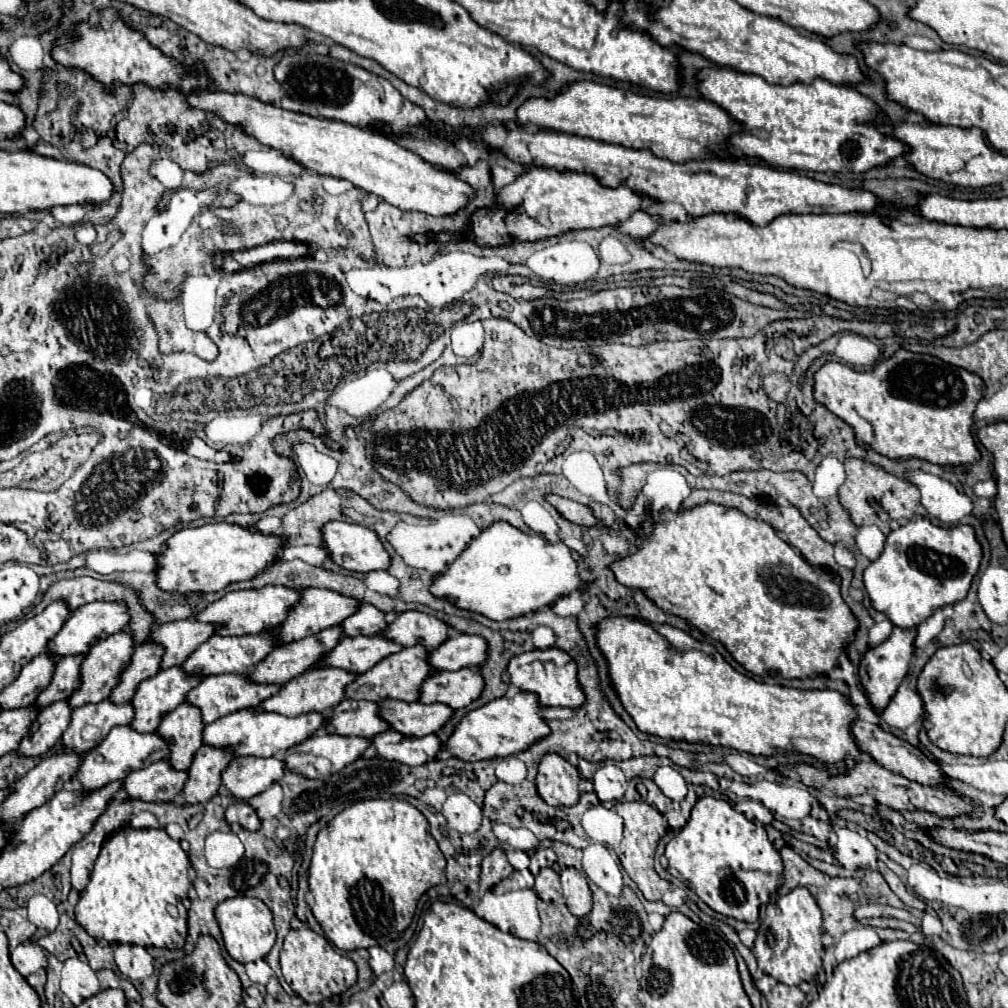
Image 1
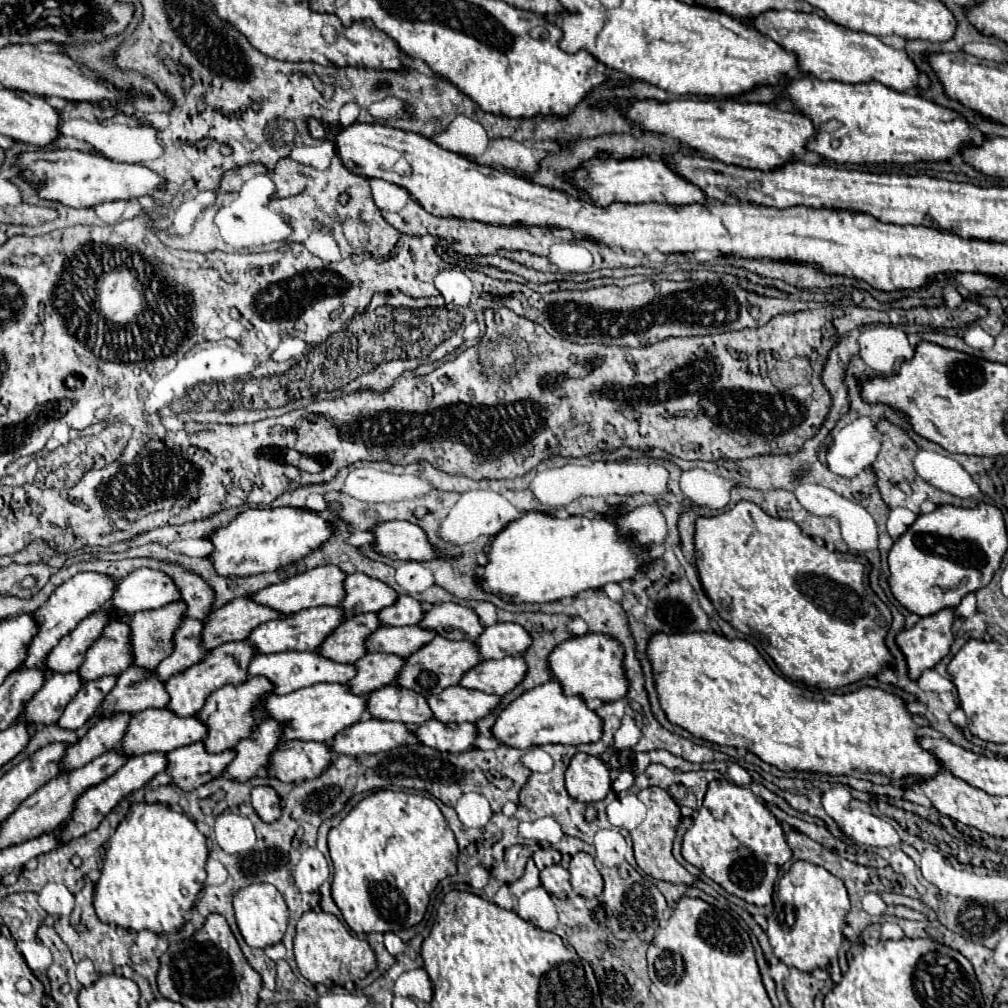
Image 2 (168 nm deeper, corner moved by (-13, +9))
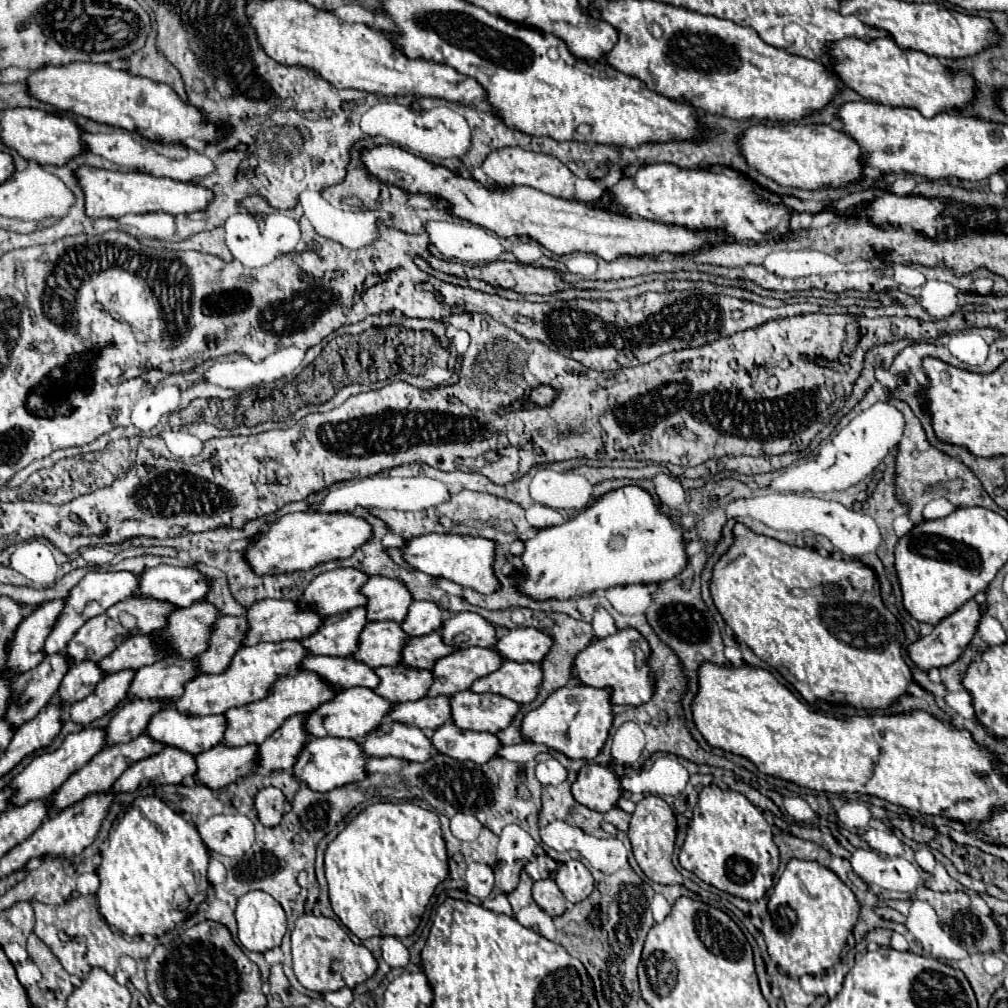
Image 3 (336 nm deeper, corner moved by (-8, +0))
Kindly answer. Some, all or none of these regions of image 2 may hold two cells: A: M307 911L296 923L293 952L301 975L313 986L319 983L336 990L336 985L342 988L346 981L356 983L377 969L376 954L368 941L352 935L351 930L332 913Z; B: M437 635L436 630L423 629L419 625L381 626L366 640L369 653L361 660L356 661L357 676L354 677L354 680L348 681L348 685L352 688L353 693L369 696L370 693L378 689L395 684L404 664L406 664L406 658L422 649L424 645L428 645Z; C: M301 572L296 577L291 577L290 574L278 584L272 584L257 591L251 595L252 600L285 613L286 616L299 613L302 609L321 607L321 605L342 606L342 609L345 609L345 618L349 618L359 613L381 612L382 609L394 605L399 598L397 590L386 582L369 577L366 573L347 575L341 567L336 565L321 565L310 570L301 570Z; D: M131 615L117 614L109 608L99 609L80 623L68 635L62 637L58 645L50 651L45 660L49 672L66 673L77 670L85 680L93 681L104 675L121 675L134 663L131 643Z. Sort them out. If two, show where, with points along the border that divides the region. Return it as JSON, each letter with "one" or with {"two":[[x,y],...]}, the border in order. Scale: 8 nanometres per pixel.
{"A":"one","B":{"two":[[369,653],[378,651],[391,652],[405,658]]},"C":{"two":[[347,575],[344,580],[345,596],[341,601],[341,605]]},"D":{"two":[[128,624],[121,621],[110,623],[87,649],[83,661],[76,669]]}}

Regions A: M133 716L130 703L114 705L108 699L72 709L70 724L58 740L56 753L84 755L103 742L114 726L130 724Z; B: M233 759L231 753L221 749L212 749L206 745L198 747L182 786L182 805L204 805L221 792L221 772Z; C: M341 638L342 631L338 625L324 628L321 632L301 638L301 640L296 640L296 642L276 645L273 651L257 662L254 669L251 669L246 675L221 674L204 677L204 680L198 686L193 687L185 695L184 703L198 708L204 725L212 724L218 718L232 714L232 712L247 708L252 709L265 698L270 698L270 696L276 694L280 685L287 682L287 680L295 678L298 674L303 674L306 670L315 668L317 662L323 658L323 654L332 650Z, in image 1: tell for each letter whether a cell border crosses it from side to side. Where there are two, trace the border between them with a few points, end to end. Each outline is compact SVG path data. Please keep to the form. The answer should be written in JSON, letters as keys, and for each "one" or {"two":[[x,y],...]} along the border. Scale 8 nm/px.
{"A":"one","B":"one","C":{"two":[[246,674],[247,679],[253,683],[276,683],[279,685]]}}

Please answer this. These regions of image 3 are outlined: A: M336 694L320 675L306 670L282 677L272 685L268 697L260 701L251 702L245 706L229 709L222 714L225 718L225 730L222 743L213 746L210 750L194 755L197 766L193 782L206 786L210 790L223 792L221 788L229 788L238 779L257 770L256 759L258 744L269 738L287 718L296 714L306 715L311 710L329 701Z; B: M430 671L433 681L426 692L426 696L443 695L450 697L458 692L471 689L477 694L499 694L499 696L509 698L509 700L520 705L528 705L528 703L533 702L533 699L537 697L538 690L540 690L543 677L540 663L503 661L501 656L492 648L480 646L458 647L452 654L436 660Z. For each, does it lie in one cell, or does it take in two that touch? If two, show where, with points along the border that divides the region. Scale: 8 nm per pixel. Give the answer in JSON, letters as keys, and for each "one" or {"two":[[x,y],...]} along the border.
{"A":{"two":[[222,743],[228,746],[246,745],[248,743],[255,743],[257,745]]},"B":{"two":[[504,661],[493,671],[479,677],[470,686],[471,688]]}}

